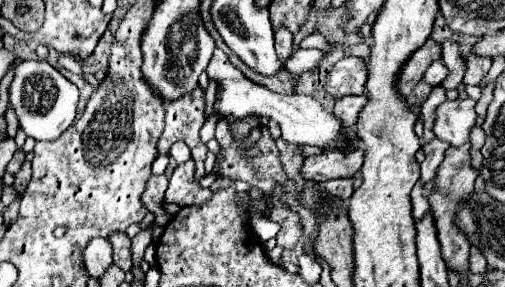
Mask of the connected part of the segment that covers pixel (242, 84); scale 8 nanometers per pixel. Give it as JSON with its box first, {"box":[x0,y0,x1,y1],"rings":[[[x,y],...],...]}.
{"box":[207,48,353,148],"rings":[[[215,48],[211,64],[207,66],[207,76],[209,80],[213,80],[219,88],[217,92],[217,100],[213,104],[213,112],[219,118],[225,116],[233,116],[233,118],[247,118],[247,116],[259,116],[259,118],[271,118],[275,122],[279,122],[283,138],[291,144],[299,144],[299,146],[337,146],[337,148],[353,148],[353,144],[343,144],[339,142],[339,130],[341,124],[339,120],[325,112],[321,108],[319,102],[315,102],[311,96],[299,96],[299,94],[279,94],[273,92],[261,84],[251,82],[249,78],[245,78],[225,56],[225,52],[221,52],[219,48]]]}

